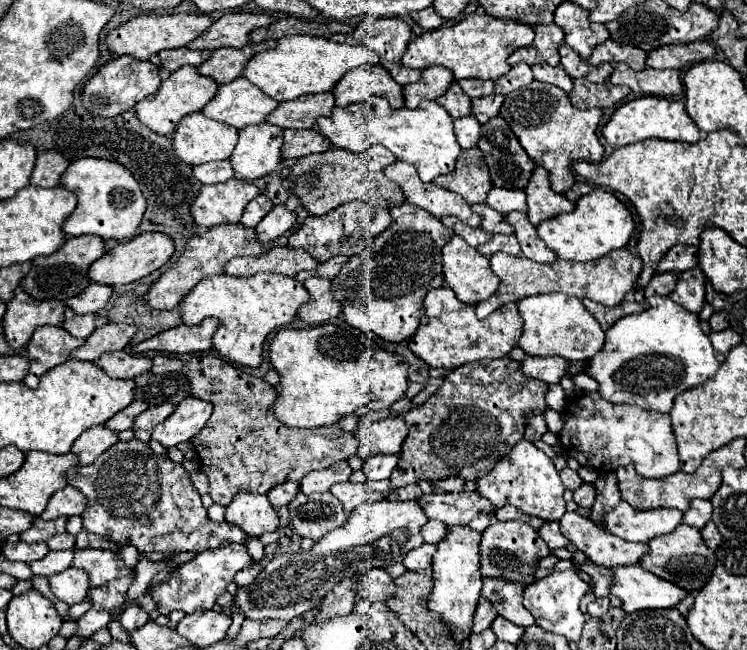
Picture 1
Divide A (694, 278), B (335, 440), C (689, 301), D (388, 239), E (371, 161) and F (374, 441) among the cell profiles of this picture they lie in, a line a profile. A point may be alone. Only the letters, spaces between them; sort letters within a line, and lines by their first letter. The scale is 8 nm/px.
A C
B
D
E
F

